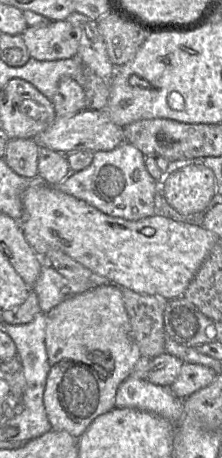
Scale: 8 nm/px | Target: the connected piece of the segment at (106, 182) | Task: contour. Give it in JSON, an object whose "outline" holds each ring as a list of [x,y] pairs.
{"outline":[[[124,141],[111,151],[94,152],[92,163],[87,168],[71,172],[62,183],[51,186],[109,216],[131,221],[151,217],[154,215],[154,198],[159,185],[146,169],[145,157],[135,146]]]}

